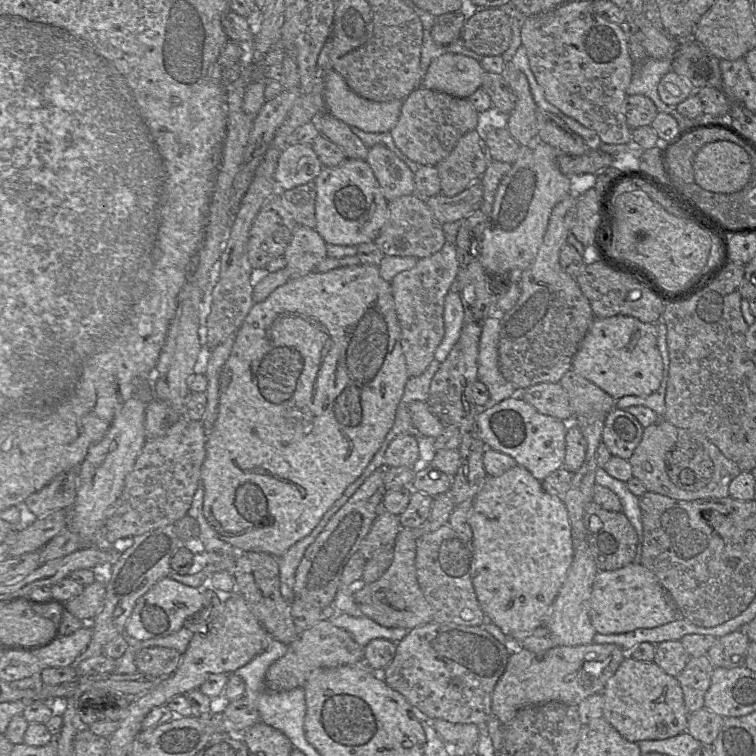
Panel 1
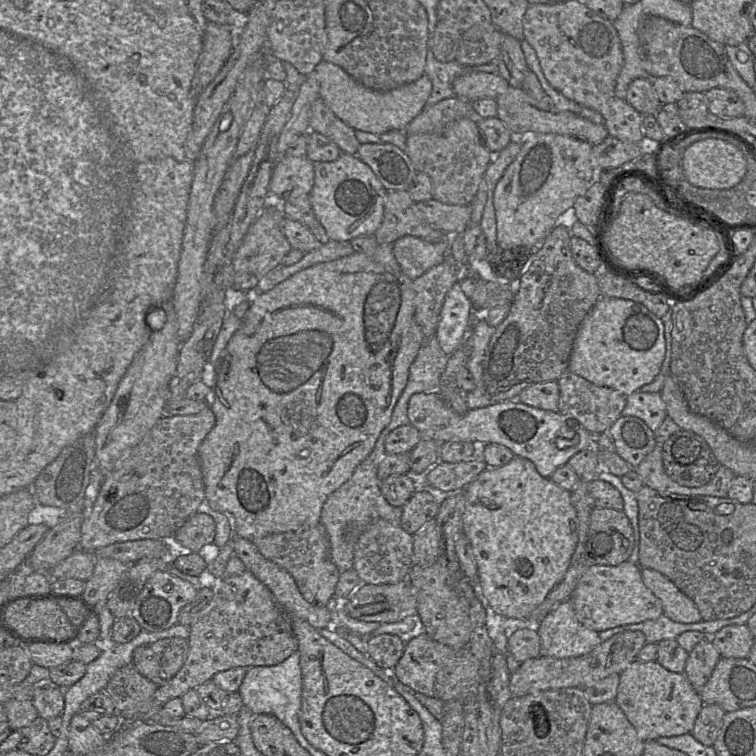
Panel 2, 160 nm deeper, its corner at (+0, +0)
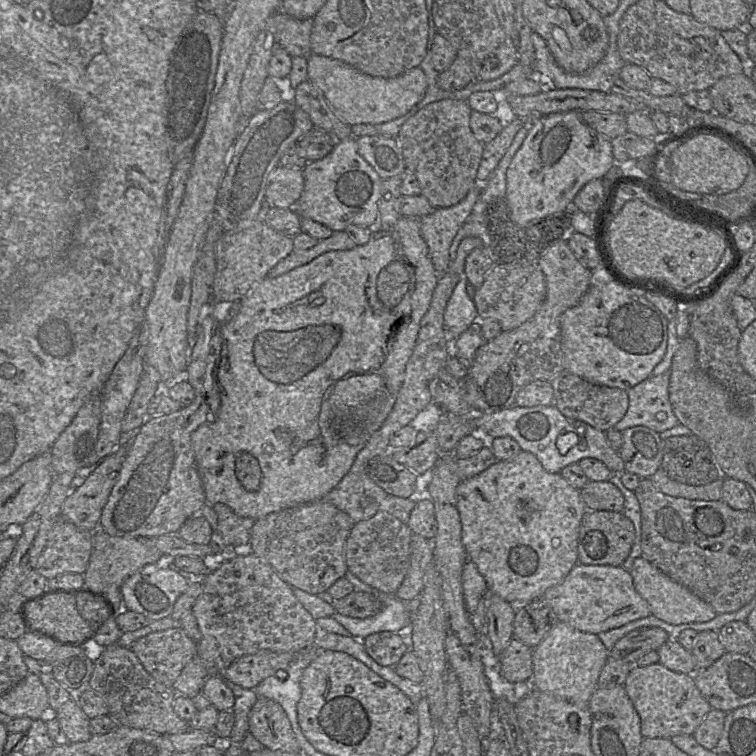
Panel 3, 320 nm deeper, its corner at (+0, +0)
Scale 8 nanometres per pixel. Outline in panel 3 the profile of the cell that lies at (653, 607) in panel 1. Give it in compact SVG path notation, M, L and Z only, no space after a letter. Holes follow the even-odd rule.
M577 564L559 584L547 589L541 597L546 606L539 611L551 610L558 621L566 622L574 628L588 633L599 634L632 621L651 615L647 601L637 592L630 571L622 566Z

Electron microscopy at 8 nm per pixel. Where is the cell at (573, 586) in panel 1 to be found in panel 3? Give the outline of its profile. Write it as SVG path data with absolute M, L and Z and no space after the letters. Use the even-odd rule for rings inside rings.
M557 621L533 650L532 687L576 705L589 705L608 658L609 650L597 634Z

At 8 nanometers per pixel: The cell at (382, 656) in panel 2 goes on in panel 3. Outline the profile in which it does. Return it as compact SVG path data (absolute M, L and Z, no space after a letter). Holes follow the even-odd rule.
M381 631L368 636L364 640L364 646L378 664L393 667L409 650L402 637L390 631Z

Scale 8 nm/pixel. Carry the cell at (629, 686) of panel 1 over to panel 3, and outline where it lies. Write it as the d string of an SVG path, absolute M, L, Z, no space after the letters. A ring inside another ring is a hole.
M660 662L647 666L633 665L624 687L640 716L643 738L693 735L712 709L698 689L693 674L670 670Z

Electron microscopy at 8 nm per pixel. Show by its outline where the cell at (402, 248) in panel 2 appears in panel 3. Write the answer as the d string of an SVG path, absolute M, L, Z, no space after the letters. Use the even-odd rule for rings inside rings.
M476 180L474 186L469 190L468 194L457 204L450 207L435 208L432 213L427 216L418 218L420 221L420 233L428 247L428 253L433 263L433 266L438 274L443 274L449 271L450 260L450 246L457 232L461 228L462 224L471 213L472 208L479 197L480 189L476 186Z

